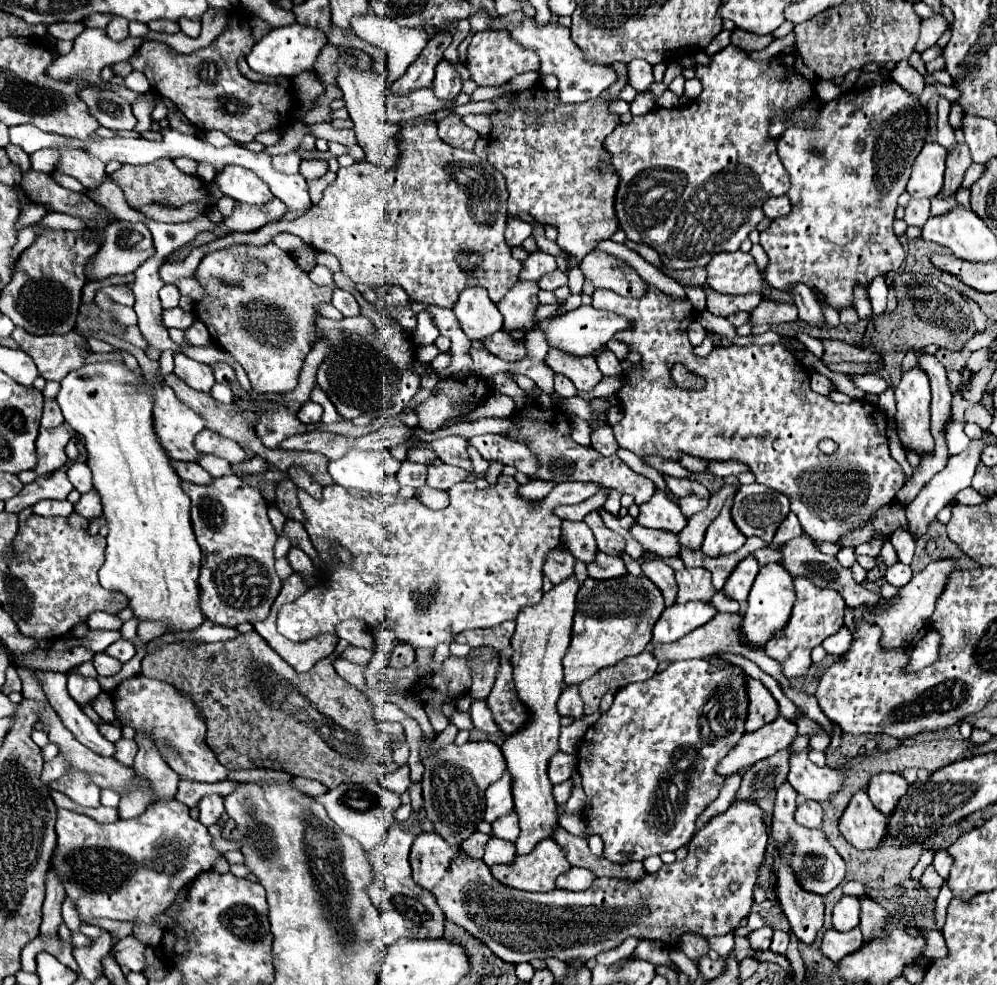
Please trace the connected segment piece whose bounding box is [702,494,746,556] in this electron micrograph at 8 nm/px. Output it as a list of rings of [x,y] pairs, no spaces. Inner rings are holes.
[[[732,494],[726,500],[720,516],[716,520],[712,520],[712,524],[706,530],[702,552],[708,556],[720,556],[720,554],[736,552],[746,542],[744,534],[740,534],[740,530],[736,530],[736,524],[730,518],[734,495]]]

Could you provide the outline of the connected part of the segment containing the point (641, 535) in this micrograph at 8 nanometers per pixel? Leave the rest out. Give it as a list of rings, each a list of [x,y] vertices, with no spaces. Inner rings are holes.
[[[636,524],[632,528],[632,534],[644,546],[644,550],[652,550],[662,558],[672,558],[672,556],[678,556],[678,552],[680,552],[678,534],[674,534],[674,532],[652,530],[652,528],[644,528],[644,526]]]

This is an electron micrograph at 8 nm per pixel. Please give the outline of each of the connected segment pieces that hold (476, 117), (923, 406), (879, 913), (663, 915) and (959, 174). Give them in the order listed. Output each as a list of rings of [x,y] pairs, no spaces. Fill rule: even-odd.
[[[468,114],[462,118],[464,124],[468,124],[470,128],[484,128],[484,136],[490,130],[490,118],[486,114]]]
[[[920,366],[904,372],[894,392],[898,406],[898,436],[902,446],[918,454],[932,452],[930,382],[926,372]]]
[[[868,894],[860,896],[860,904],[862,904],[862,922],[860,922],[860,930],[866,936],[864,940],[872,940],[876,936],[882,936],[882,928],[888,920],[888,912],[874,902]]]
[[[732,802],[724,814],[714,816],[704,830],[700,830],[688,844],[686,860],[676,860],[674,864],[664,864],[656,874],[646,874],[642,882],[630,886],[622,880],[614,878],[596,878],[588,892],[566,892],[566,890],[550,890],[544,894],[524,892],[504,886],[496,878],[492,878],[490,868],[482,860],[474,860],[466,856],[460,848],[448,844],[440,834],[420,834],[410,850],[410,866],[412,878],[422,888],[430,890],[446,914],[446,918],[474,938],[482,940],[490,946],[490,950],[510,962],[530,962],[534,958],[556,956],[560,960],[580,958],[580,962],[592,960],[596,954],[618,946],[624,938],[636,936],[640,940],[660,940],[668,946],[676,946],[684,932],[696,932],[700,936],[718,936],[732,932],[742,918],[750,914],[754,904],[754,884],[758,876],[760,862],[764,860],[766,850],[766,824],[764,814],[754,802]],[[738,882],[738,890],[732,892],[730,884]]]
[[[958,142],[956,148],[952,152],[948,152],[948,166],[946,166],[946,178],[944,178],[944,186],[942,190],[936,194],[936,198],[940,200],[948,200],[962,184],[964,174],[968,170],[968,166],[972,164],[968,146],[964,142]]]

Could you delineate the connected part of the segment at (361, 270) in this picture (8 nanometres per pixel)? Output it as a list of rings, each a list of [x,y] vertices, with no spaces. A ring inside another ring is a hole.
[[[426,122],[426,126],[428,126],[428,128],[412,128],[412,126],[406,126],[406,128],[402,130],[402,160],[400,160],[400,166],[398,166],[396,170],[384,172],[384,170],[380,170],[378,166],[372,166],[372,164],[366,164],[366,162],[354,162],[354,164],[348,166],[348,168],[340,168],[340,170],[338,170],[338,178],[324,190],[322,200],[320,200],[316,206],[312,206],[308,214],[304,214],[304,216],[300,216],[300,218],[296,218],[296,220],[290,220],[290,222],[280,220],[280,222],[262,226],[260,230],[250,232],[250,234],[228,234],[228,236],[218,238],[218,240],[214,240],[214,242],[210,242],[210,244],[198,246],[190,252],[188,258],[186,258],[184,262],[164,263],[159,270],[161,279],[165,284],[174,284],[178,278],[192,277],[201,259],[204,258],[206,254],[216,252],[216,250],[224,250],[228,244],[232,244],[232,246],[236,246],[236,244],[264,246],[264,244],[270,244],[278,232],[290,232],[290,234],[300,236],[300,238],[302,238],[308,246],[312,246],[314,250],[334,254],[334,256],[340,260],[340,264],[342,264],[342,272],[344,272],[350,280],[354,280],[356,284],[368,284],[368,286],[392,284],[392,286],[402,286],[402,288],[410,294],[412,300],[422,302],[422,304],[426,304],[426,306],[428,306],[428,304],[436,304],[436,306],[442,306],[442,308],[452,308],[454,302],[456,302],[456,298],[458,298],[458,294],[460,294],[464,288],[482,286],[482,288],[488,290],[488,294],[490,294],[490,298],[492,298],[494,302],[500,302],[500,298],[516,284],[518,274],[520,274],[520,270],[522,270],[522,262],[516,260],[516,258],[512,258],[512,248],[510,248],[508,242],[504,240],[504,226],[506,226],[506,220],[508,220],[508,216],[506,216],[508,192],[506,192],[504,176],[502,176],[500,172],[496,172],[496,170],[492,168],[492,164],[488,164],[486,160],[478,158],[474,152],[466,152],[466,150],[452,148],[452,146],[444,144],[444,140],[440,140],[438,134],[436,134],[436,124],[434,124],[434,122]],[[466,262],[470,262],[470,264],[474,262],[474,266],[472,266],[472,268],[466,268],[466,266],[464,266]]]

